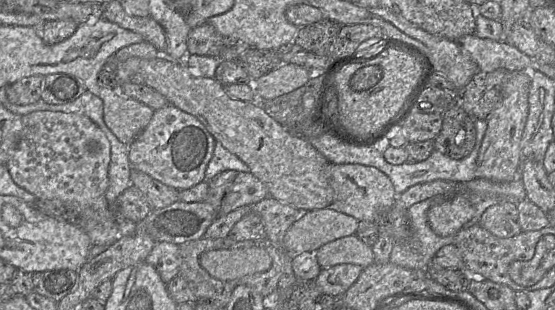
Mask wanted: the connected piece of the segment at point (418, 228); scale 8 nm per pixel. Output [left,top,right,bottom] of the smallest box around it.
[390,197,456,276]

